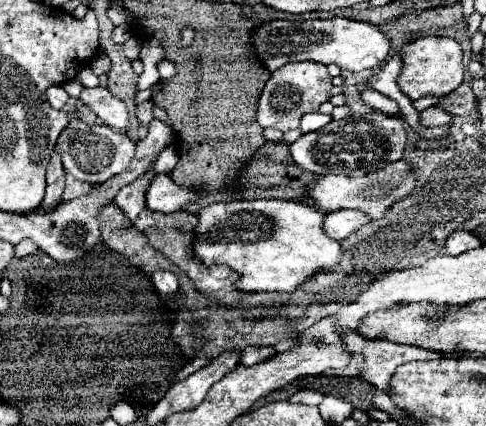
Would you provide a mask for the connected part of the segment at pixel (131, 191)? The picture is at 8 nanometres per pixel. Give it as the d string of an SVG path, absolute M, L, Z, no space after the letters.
M149 167L145 175L141 175L133 183L125 185L113 199L113 203L127 215L129 221L135 221L137 215L141 213L141 209L145 209L145 189L153 177L155 177L155 171L153 171L153 167Z

